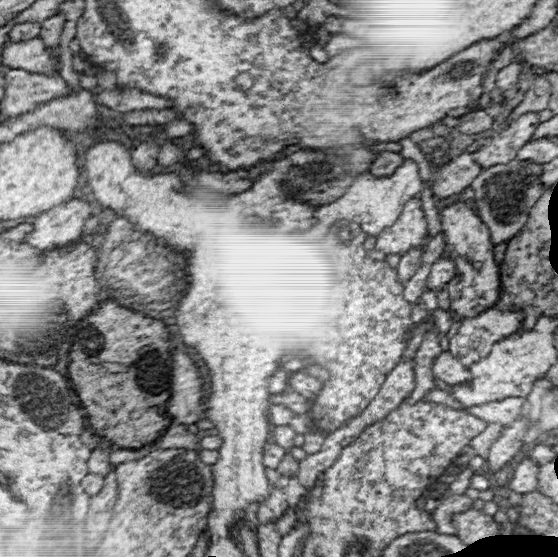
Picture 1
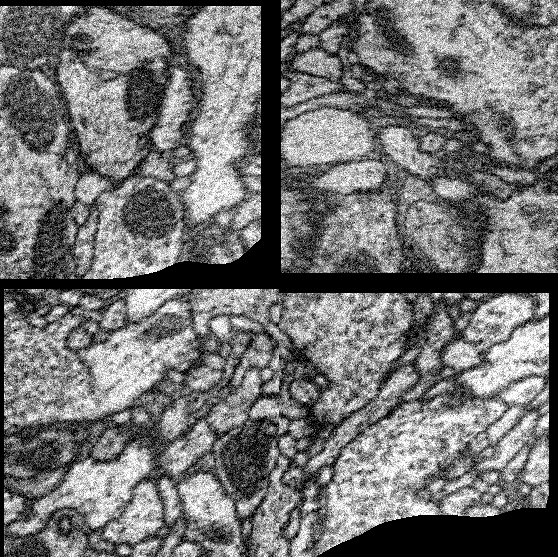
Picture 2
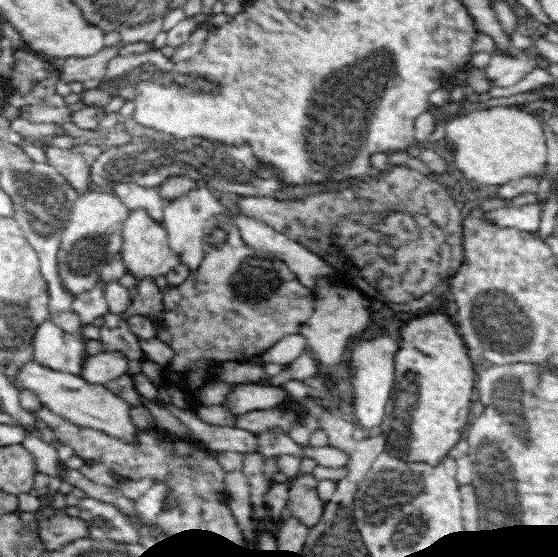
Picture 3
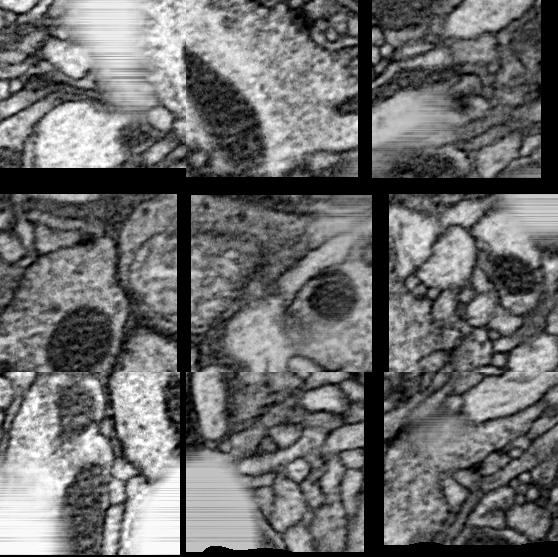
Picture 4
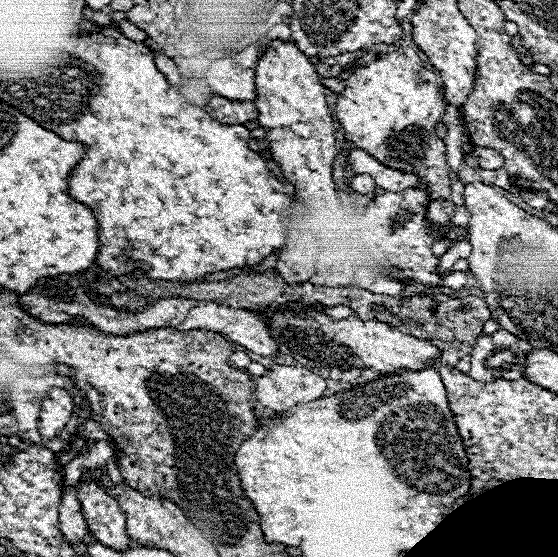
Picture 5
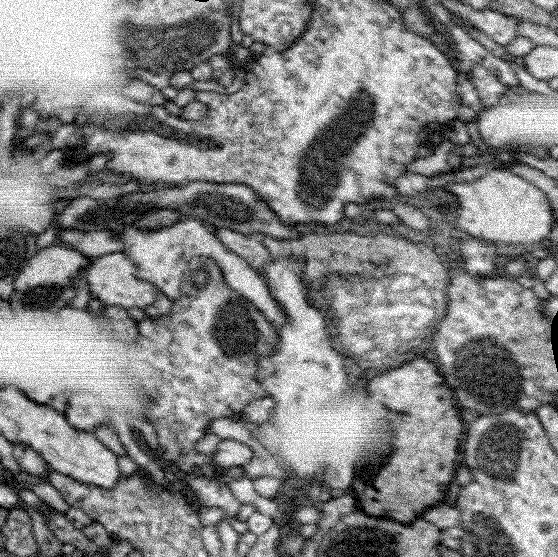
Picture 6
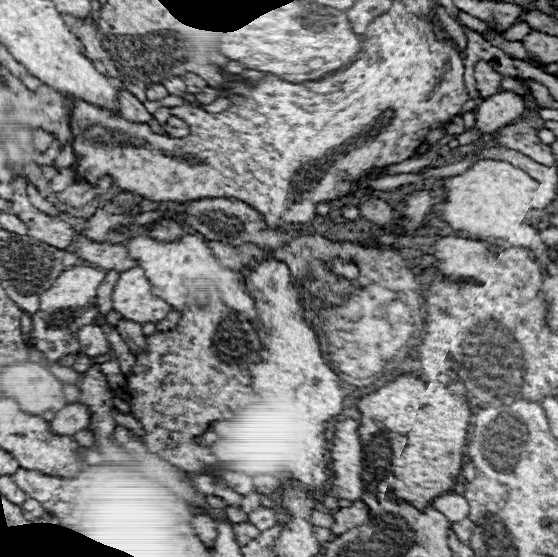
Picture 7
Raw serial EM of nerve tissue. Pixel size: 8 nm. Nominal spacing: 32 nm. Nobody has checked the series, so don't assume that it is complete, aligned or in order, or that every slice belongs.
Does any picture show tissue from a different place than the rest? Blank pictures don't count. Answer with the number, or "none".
5

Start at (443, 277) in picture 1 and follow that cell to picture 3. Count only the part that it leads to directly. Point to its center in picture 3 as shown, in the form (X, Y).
(118, 298)

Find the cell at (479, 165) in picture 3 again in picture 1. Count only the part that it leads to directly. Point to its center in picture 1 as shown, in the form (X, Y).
(30, 177)

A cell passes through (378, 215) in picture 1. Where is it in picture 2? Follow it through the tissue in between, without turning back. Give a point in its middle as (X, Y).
(98, 490)

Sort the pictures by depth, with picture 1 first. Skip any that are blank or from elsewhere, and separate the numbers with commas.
1, 2, 7, 6, 4, 3

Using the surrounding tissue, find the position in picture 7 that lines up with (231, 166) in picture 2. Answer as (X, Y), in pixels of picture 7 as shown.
(285, 519)

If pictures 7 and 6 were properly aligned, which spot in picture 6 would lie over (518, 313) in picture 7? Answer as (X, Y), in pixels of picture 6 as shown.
(511, 329)

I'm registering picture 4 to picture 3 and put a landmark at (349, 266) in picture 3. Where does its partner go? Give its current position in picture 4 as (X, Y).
(250, 287)

